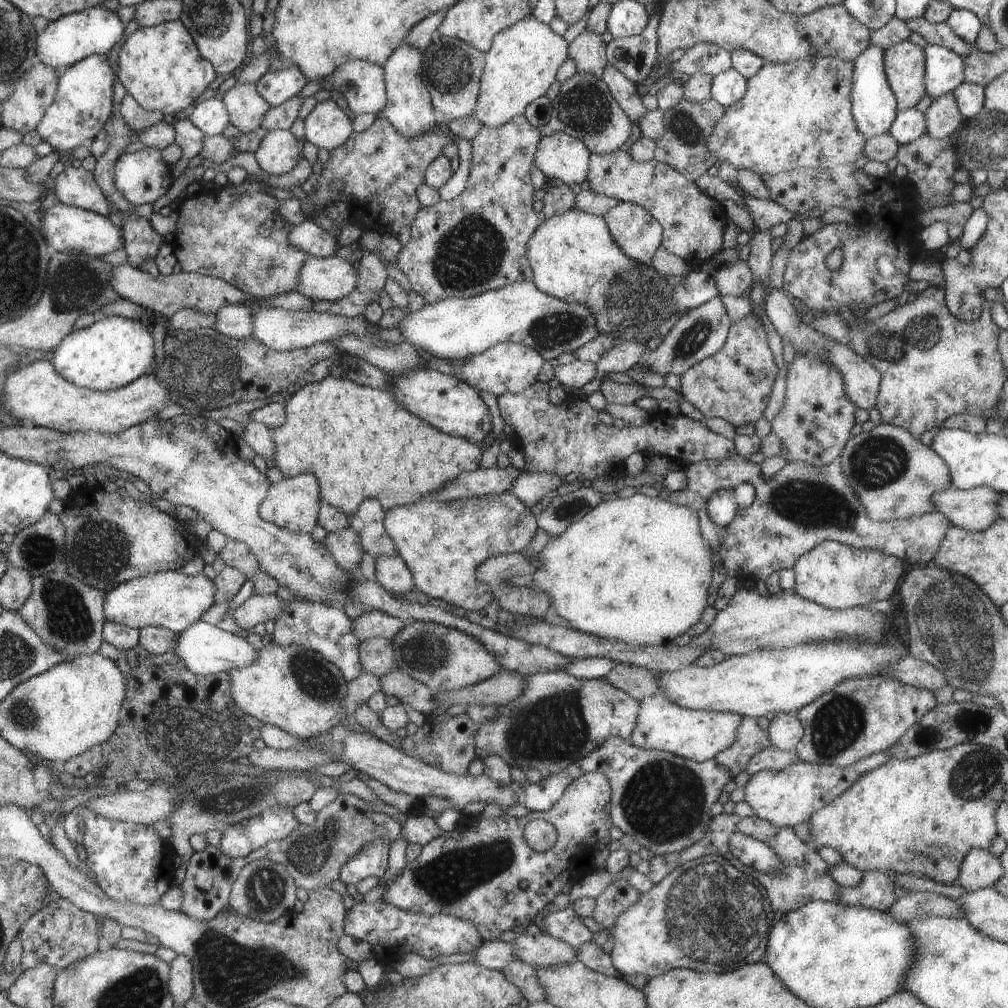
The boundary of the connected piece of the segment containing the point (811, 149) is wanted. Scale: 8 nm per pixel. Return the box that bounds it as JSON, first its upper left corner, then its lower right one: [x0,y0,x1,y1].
[708,57,868,176]

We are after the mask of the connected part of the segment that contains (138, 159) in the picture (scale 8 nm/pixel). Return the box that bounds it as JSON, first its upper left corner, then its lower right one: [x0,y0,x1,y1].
[117,147,172,206]

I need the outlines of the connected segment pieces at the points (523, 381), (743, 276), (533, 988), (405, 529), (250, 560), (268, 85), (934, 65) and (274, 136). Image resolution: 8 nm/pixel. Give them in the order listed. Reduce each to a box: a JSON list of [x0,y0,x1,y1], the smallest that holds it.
[[428,341,548,397],[713,260,755,297],[500,960,546,1003],[383,492,539,611],[217,538,267,586],[256,64,308,106],[923,44,964,100],[255,129,303,176]]

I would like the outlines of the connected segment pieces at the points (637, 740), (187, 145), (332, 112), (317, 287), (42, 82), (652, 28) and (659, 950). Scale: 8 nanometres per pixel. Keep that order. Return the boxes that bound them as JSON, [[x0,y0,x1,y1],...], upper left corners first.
[[630,692,743,762],[173,119,205,177],[303,100,352,151],[295,254,356,303],[3,63,63,134],[606,13,659,84],[610,855,775,976]]

